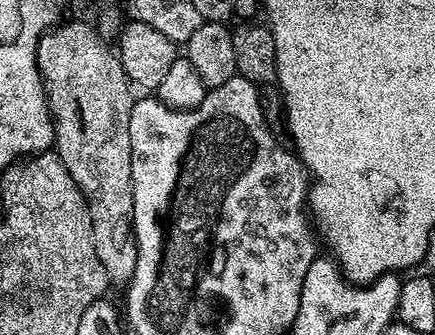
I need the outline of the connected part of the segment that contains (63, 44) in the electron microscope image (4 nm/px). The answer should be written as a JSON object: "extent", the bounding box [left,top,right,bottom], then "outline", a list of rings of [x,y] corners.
{"extent":[37,23,136,285],"outline":[[[63,23],[52,26],[44,31],[43,36],[39,38],[39,50],[37,58],[39,60],[39,76],[43,79],[43,91],[47,94],[47,107],[51,110],[51,117],[55,124],[55,142],[53,151],[59,155],[59,159],[64,163],[65,169],[69,171],[70,177],[80,187],[80,191],[87,201],[88,211],[92,217],[93,243],[96,245],[97,257],[101,261],[101,265],[105,265],[108,280],[115,279],[120,285],[126,284],[131,278],[133,269],[135,268],[135,252],[129,246],[133,239],[133,228],[131,226],[131,218],[133,217],[133,177],[131,176],[131,142],[129,141],[129,117],[131,110],[135,104],[136,96],[131,95],[133,92],[132,84],[129,82],[125,69],[119,64],[118,54],[114,50],[111,51],[102,43],[100,32],[94,26],[91,27],[87,23]]]}

